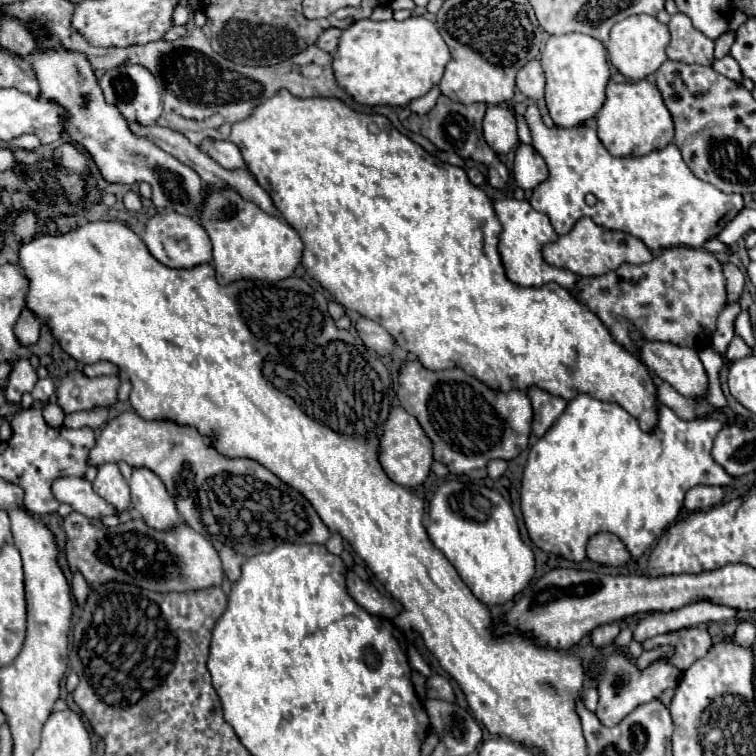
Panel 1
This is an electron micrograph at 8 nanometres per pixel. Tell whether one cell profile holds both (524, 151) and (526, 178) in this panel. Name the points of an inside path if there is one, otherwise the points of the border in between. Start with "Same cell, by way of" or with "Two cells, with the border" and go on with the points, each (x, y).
Same cell, by way of (523, 165)

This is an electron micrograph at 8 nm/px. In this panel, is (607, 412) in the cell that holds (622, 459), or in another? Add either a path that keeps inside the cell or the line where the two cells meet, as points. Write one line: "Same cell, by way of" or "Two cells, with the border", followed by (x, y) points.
Same cell, by way of (613, 436)

